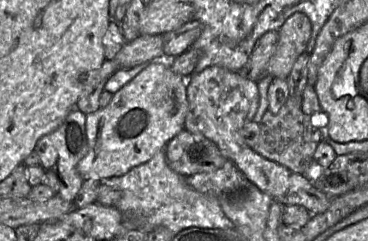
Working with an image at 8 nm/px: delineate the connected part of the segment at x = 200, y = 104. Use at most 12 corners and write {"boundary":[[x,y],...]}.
{"boundary":[[220,66],[187,79],[184,129],[213,141],[249,183],[324,213],[332,198],[256,153],[242,127],[257,81]]}

